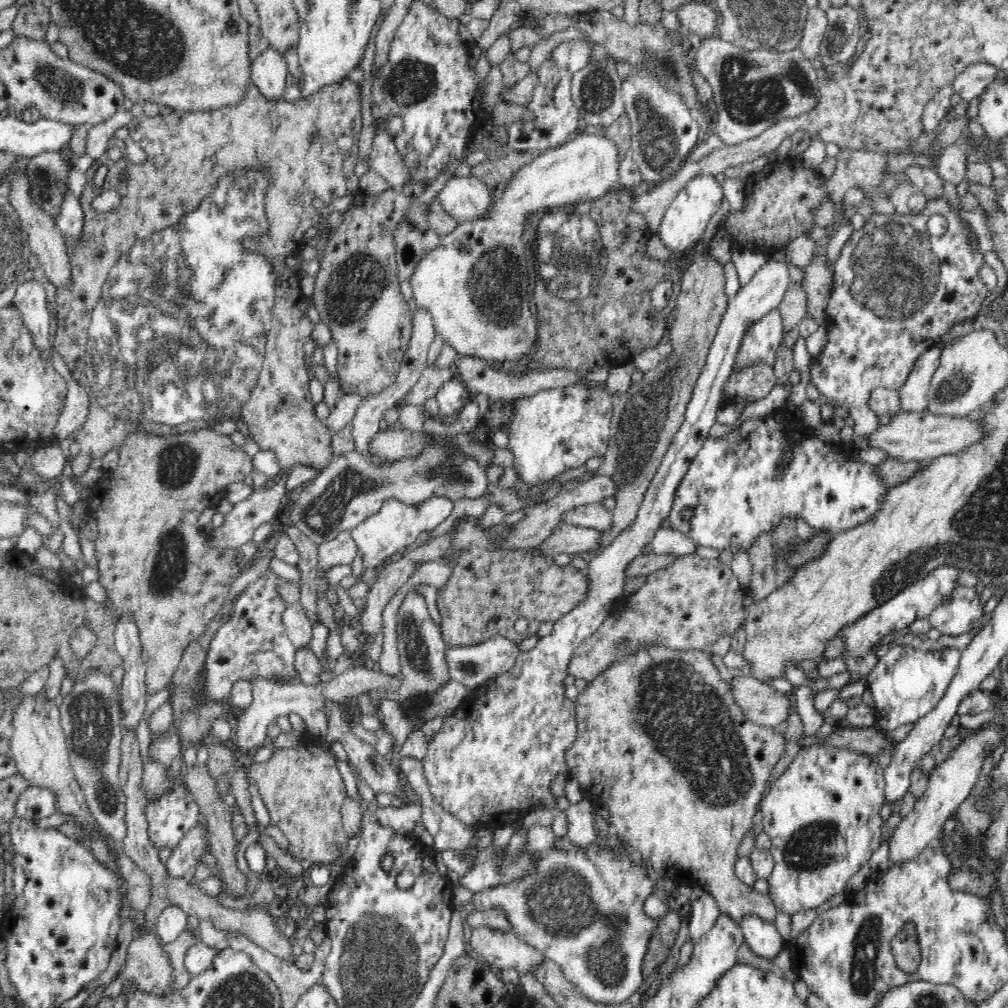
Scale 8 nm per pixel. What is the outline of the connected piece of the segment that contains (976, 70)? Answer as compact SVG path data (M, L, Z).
M976 63L968 65L954 79L954 93L970 103L975 97L980 97L1000 73L1000 70L992 64Z

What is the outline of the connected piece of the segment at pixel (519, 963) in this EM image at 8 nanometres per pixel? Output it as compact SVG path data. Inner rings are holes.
M488 927L472 928L467 932L469 952L486 964L501 969L515 967L520 974L531 973L546 962L546 957L514 936L514 933L491 930Z

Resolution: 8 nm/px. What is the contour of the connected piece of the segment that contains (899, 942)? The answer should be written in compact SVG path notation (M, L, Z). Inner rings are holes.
M908 924L892 941L892 953L896 966L906 973L916 973L921 964L919 936L913 924Z

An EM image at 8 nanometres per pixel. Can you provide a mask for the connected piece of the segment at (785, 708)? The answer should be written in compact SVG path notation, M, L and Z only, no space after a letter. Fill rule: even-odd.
M747 673L733 680L730 693L751 722L776 730L785 729L792 702L786 694Z

